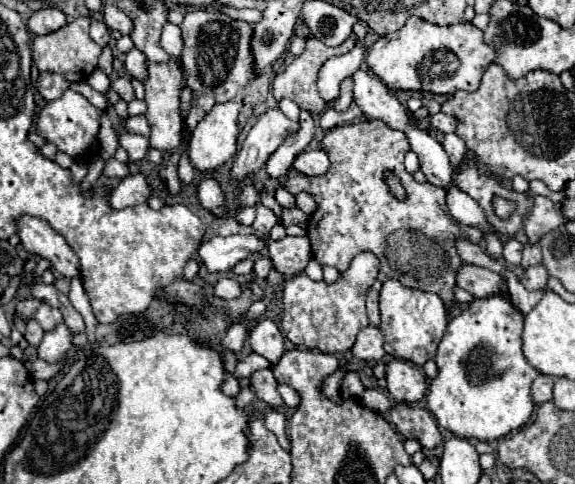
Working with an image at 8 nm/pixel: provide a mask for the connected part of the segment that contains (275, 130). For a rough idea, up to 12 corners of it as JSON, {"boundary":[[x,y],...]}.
{"boundary":[[280,108],[266,110],[248,132],[232,178],[256,172],[294,132]]}

